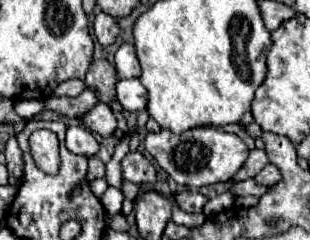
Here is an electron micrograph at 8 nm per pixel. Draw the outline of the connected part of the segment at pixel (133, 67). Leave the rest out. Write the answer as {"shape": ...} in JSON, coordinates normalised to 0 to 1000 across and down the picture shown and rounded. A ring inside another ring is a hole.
{"shape":[[[397,175],[371,217],[371,283],[390,325],[442,325],[455,308],[455,275],[435,225],[435,192]]]}

